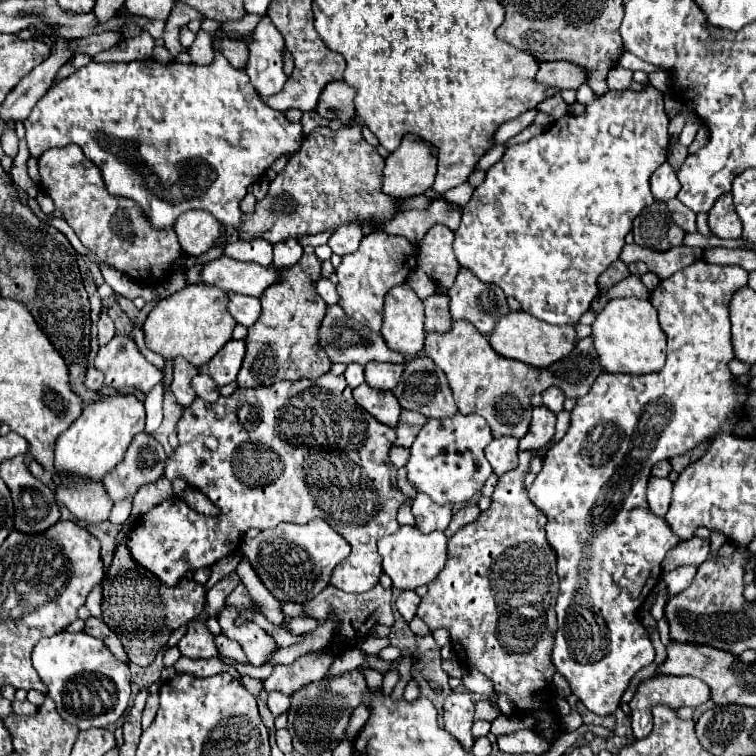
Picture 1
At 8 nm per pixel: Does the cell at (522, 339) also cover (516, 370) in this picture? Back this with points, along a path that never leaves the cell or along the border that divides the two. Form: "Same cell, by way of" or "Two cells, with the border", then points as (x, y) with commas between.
Two cells, with the border (487, 336), (492, 349), (498, 355), (508, 359), (529, 363), (532, 367), (539, 368), (549, 367), (552, 363), (559, 360)

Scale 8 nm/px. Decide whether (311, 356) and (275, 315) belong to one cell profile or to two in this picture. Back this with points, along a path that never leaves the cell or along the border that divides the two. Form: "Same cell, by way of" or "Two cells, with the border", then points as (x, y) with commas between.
Same cell, by way of (304, 337)

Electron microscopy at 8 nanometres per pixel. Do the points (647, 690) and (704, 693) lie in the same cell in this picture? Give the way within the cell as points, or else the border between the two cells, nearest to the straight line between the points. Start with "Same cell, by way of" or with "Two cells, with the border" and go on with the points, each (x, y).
Same cell, by way of (674, 684)

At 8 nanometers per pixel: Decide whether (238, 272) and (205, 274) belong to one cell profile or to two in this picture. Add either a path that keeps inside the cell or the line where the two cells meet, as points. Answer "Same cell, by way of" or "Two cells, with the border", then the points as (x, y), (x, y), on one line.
Same cell, by way of (222, 268)

